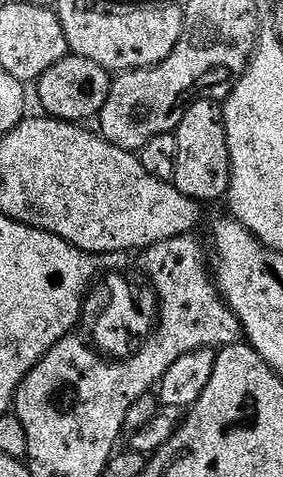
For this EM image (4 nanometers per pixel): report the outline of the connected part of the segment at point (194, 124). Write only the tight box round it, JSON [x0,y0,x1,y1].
[172,101,231,201]

